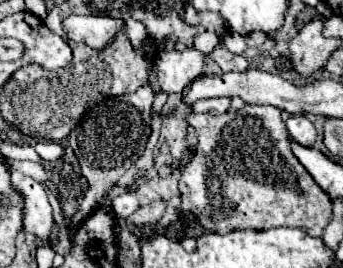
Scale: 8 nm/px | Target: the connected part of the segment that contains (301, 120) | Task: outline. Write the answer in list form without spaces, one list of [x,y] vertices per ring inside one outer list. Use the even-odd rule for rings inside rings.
[[[296,114],[292,118],[286,120],[286,128],[288,128],[288,134],[294,142],[298,142],[300,146],[312,146],[314,140],[316,140],[316,130],[314,130],[314,124],[302,116],[302,114]]]

